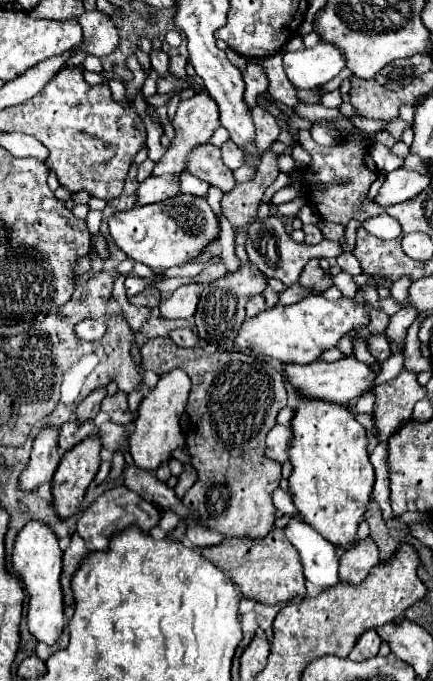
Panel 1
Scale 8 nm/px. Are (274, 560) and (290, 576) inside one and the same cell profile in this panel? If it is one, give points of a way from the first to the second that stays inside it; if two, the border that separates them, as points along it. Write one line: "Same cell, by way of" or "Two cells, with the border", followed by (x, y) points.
Same cell, by way of (280, 574)

